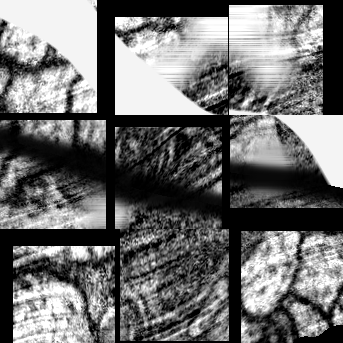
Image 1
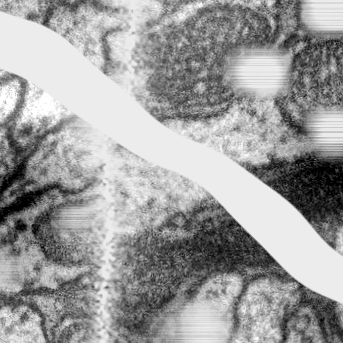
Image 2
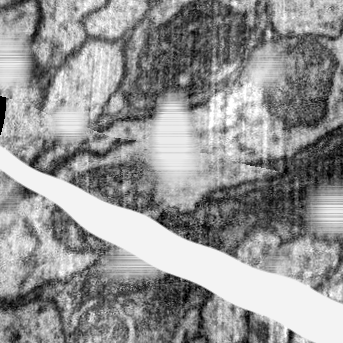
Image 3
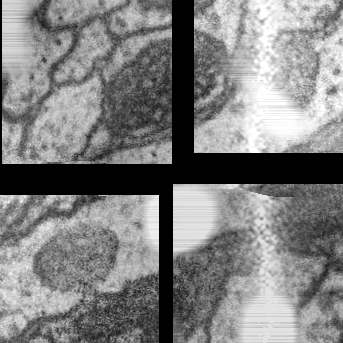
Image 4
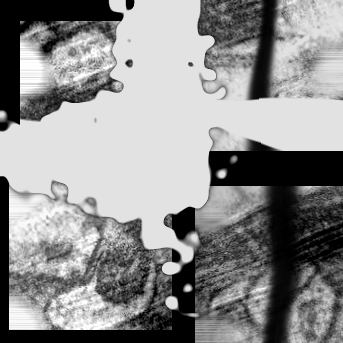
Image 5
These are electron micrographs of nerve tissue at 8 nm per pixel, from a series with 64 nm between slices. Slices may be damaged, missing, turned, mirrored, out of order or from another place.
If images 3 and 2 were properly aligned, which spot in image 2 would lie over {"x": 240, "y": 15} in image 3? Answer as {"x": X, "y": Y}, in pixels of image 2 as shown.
{"x": 263, "y": 19}

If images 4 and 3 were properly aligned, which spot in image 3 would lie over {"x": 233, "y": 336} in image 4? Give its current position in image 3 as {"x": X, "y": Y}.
{"x": 223, "y": 322}

